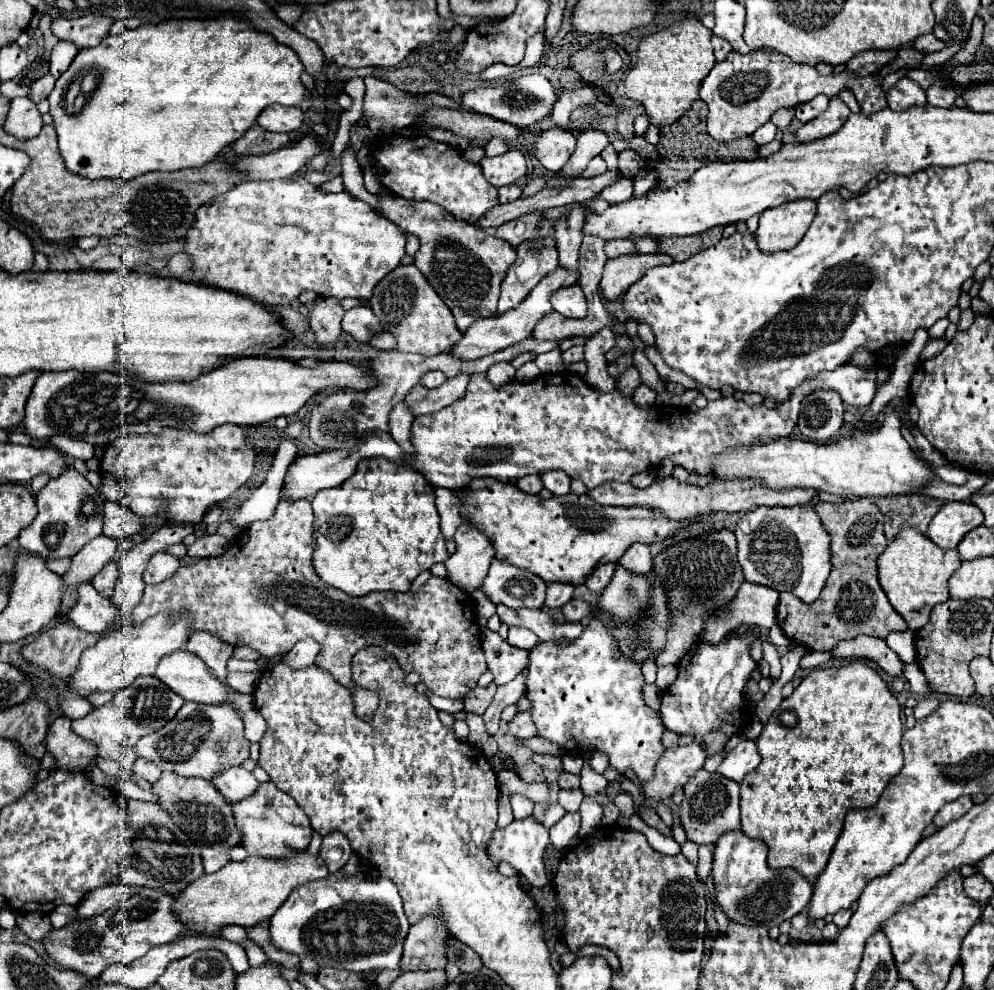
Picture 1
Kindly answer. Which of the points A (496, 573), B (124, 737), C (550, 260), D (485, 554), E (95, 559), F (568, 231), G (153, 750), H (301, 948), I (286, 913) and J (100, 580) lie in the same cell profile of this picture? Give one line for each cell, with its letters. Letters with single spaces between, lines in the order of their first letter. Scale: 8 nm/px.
A
B
C
D
E
F
G
H I
J

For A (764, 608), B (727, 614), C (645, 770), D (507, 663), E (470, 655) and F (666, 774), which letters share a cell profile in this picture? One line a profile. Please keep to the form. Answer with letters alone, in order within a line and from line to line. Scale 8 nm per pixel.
A B
C
D
E
F

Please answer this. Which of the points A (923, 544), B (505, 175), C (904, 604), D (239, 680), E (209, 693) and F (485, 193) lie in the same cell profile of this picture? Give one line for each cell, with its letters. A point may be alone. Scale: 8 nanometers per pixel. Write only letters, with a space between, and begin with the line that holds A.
A C
B
D
E
F

